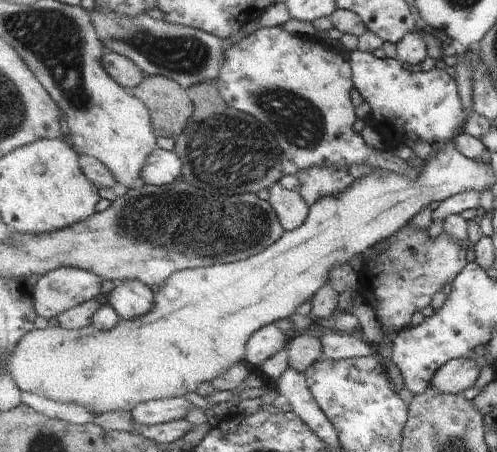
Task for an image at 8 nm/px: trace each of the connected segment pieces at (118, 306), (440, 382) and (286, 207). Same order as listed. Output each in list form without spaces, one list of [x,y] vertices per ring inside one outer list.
[[[127,279],[121,281],[109,295],[109,304],[123,319],[132,319],[152,311],[156,294],[143,281]]]
[[[452,360],[437,371],[432,378],[432,386],[446,395],[458,395],[477,382],[480,372],[474,360]]]
[[[280,182],[269,190],[268,201],[280,216],[281,224],[286,231],[294,231],[305,224],[310,213],[310,206],[296,190],[282,187]]]

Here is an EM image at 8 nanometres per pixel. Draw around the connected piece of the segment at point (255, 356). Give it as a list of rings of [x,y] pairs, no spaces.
[[[275,324],[264,326],[249,339],[245,362],[260,368],[264,362],[287,348],[287,336]]]

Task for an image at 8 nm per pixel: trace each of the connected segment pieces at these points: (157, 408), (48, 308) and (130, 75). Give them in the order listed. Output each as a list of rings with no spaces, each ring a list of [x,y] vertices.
[[[175,397],[141,403],[131,414],[137,424],[158,424],[185,419],[194,408],[187,398]]]
[[[76,268],[51,270],[38,278],[34,287],[34,307],[46,320],[58,316],[102,293],[105,281],[92,272]]]
[[[104,51],[104,67],[108,73],[126,89],[137,88],[146,79],[147,74],[129,57],[113,51]]]

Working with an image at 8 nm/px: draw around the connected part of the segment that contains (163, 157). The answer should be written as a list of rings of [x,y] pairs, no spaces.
[[[171,150],[153,151],[145,161],[139,183],[145,185],[168,185],[175,182],[183,170],[184,162]]]

